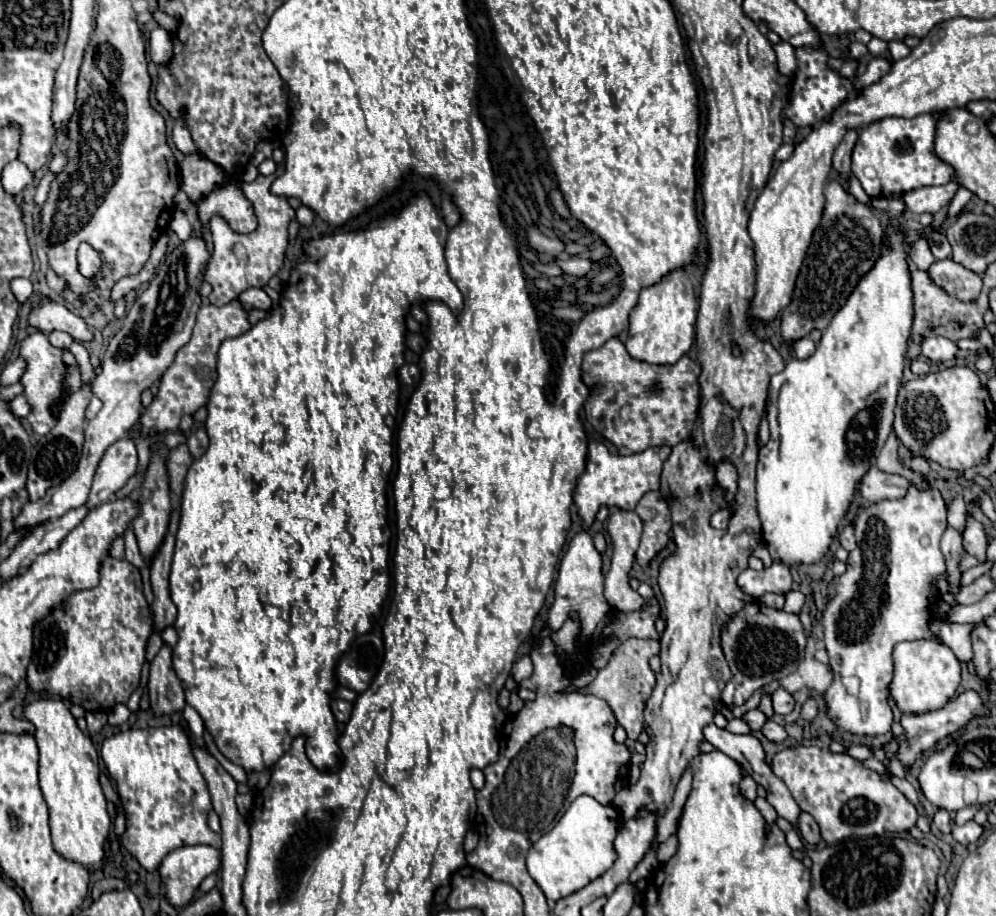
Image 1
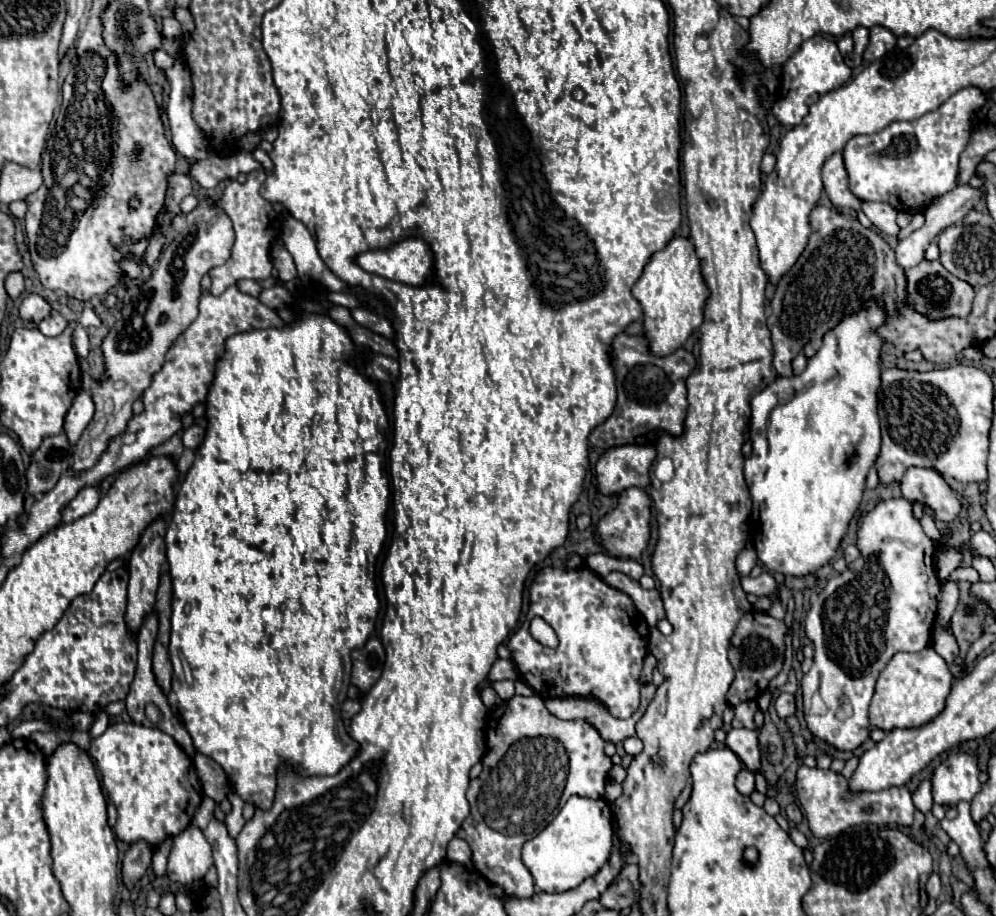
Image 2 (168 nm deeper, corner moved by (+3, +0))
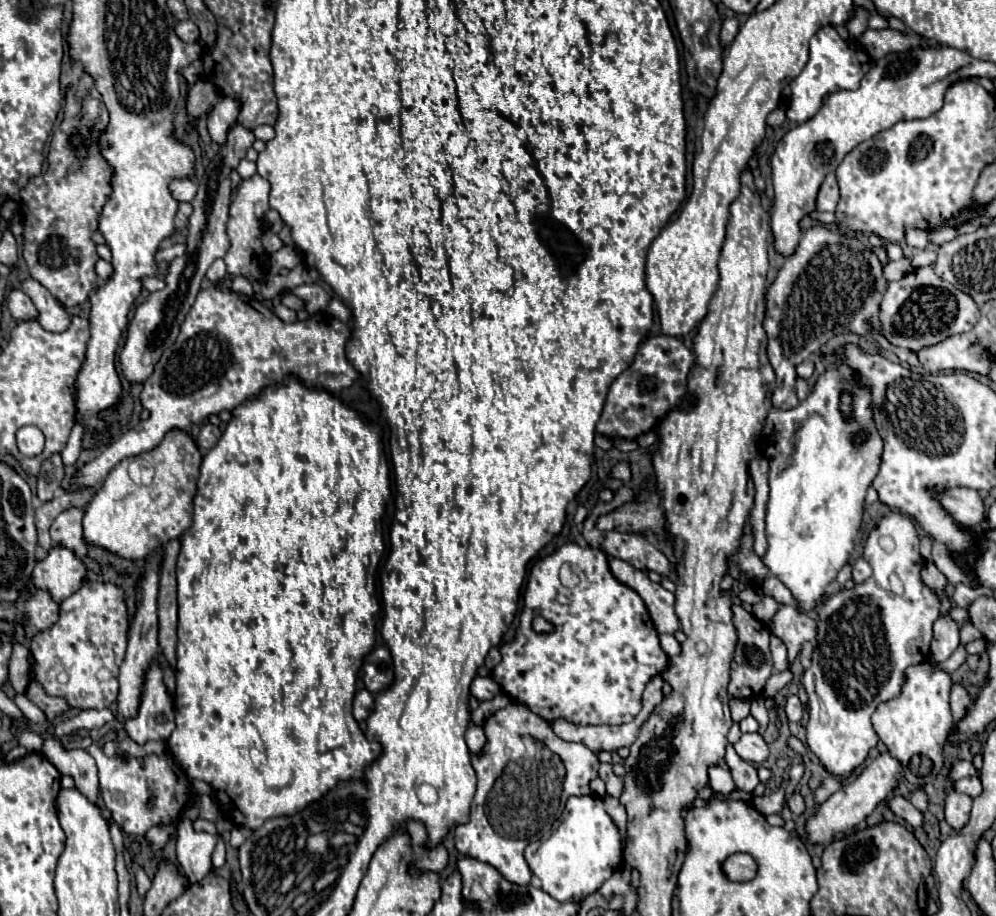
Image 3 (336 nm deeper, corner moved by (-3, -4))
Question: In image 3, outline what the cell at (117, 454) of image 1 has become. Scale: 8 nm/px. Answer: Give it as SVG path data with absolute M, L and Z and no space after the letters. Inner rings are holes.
M75 506L63 510L51 524L51 538L53 542L75 550L75 554L81 558L86 567L100 574L101 566L88 557L85 540L83 540L83 528L81 528L83 514L85 514L83 508L75 508Z

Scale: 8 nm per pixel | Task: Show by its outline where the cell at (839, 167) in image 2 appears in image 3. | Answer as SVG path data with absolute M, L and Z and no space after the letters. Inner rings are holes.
M829 172L821 184L819 196L817 196L817 210L821 212L833 212L839 202L839 184L835 180L835 174Z

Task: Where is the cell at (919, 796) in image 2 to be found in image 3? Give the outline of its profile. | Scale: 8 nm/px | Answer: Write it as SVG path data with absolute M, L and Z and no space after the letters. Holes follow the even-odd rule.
M959 760L959 762L953 762L949 772L947 772L947 780L949 782L955 782L959 778L965 778L965 776L975 776L977 770L973 768L971 762L965 762L965 760Z

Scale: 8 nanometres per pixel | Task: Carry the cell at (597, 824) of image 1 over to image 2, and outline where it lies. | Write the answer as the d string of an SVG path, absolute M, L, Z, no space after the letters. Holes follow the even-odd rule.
M571 796L565 806L559 810L559 814L549 822L545 830L541 830L535 838L527 840L523 844L523 864L533 874L535 886L543 892L567 892L571 888L577 888L585 878L591 878L599 872L599 868L609 860L613 850L613 816L611 806L607 800L591 800L583 796Z

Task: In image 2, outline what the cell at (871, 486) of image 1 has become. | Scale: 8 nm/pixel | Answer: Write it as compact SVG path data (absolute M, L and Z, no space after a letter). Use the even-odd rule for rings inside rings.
M909 468L901 480L901 492L907 500L929 506L933 516L945 524L953 522L961 512L955 490L935 470Z

